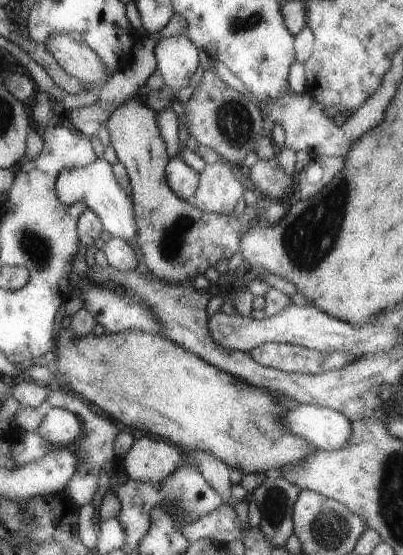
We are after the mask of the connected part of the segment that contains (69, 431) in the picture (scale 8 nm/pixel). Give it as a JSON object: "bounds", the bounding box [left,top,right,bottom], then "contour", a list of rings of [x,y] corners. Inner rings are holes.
{"bounds":[36,408,82,446],"contour":[[[51,408],[43,411],[36,432],[49,444],[74,446],[82,435],[82,424],[75,414],[64,409]]]}

